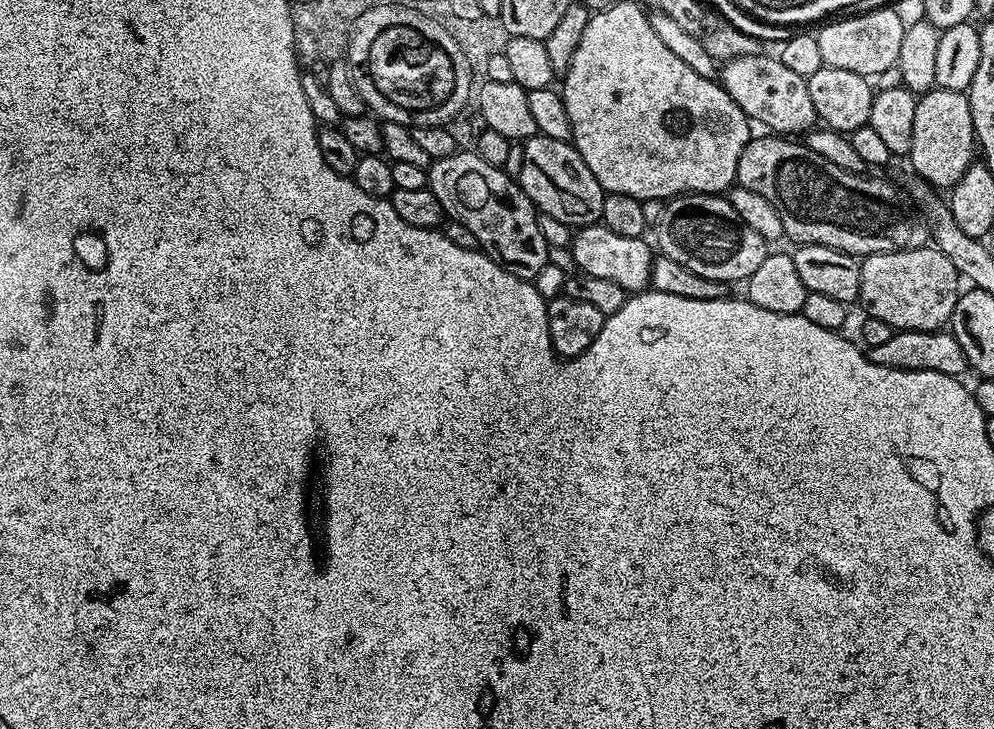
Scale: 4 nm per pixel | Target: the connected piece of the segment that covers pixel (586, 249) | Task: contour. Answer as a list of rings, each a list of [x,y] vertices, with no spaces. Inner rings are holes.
[[[602,222],[587,224],[585,228],[575,229],[570,253],[572,252],[572,260],[579,271],[594,274],[594,278],[618,282],[618,286],[622,286],[625,293],[635,294],[645,291],[652,279],[654,248],[646,241],[644,238],[625,238],[623,234],[614,234],[614,230],[610,230]]]

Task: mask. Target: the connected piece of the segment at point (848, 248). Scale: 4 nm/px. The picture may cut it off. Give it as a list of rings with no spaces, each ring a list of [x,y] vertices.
[[[780,134],[757,135],[748,141],[742,150],[742,158],[738,158],[736,184],[746,190],[754,190],[754,194],[762,194],[774,210],[778,210],[778,218],[782,218],[784,236],[796,240],[797,245],[821,244],[834,250],[842,250],[846,254],[863,258],[879,252],[901,252],[911,248],[922,248],[929,243],[930,229],[924,220],[914,211],[913,205],[888,180],[871,180],[870,177],[855,176],[855,171],[834,166],[834,162],[826,162],[822,154],[814,154],[807,143],[795,144],[795,139],[785,138]]]

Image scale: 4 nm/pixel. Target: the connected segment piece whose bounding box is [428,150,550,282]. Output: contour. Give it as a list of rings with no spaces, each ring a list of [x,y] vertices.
[[[457,150],[450,158],[431,161],[428,188],[444,208],[445,217],[467,226],[492,263],[500,265],[503,271],[532,282],[547,266],[550,249],[546,238],[542,238],[542,230],[538,230],[538,209],[503,168],[490,166],[475,150]]]

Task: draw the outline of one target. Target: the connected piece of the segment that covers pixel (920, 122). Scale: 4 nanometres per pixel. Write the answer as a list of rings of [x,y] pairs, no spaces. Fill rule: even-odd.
[[[937,87],[923,93],[916,101],[914,138],[910,138],[907,154],[907,159],[912,160],[915,175],[937,190],[951,190],[977,156],[976,131],[967,95]]]

